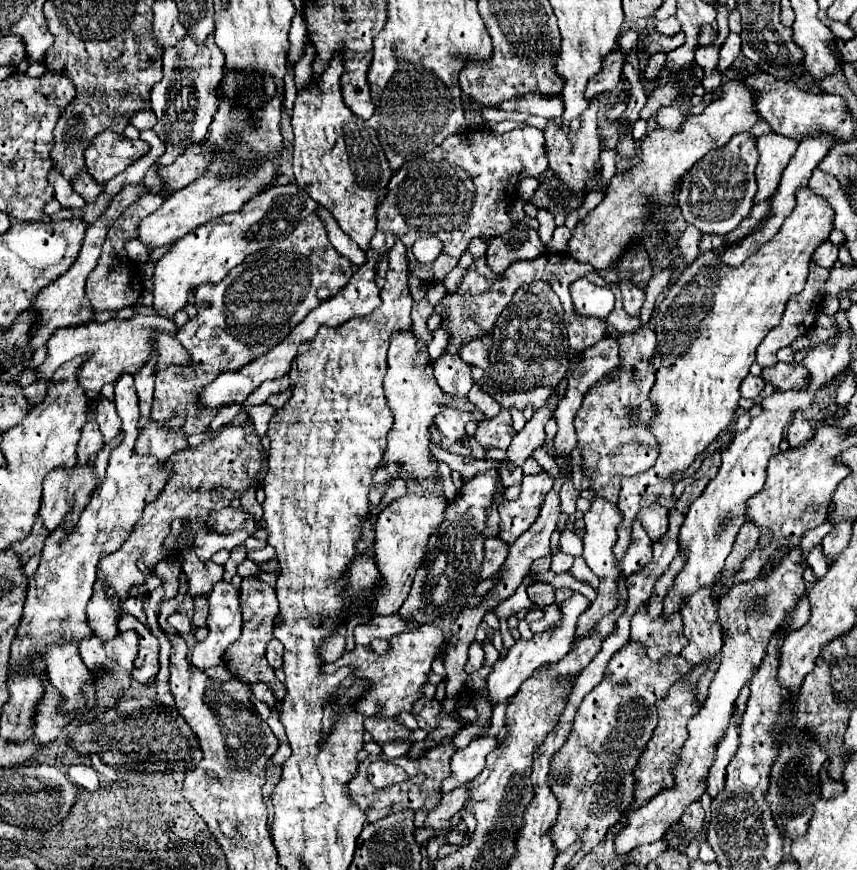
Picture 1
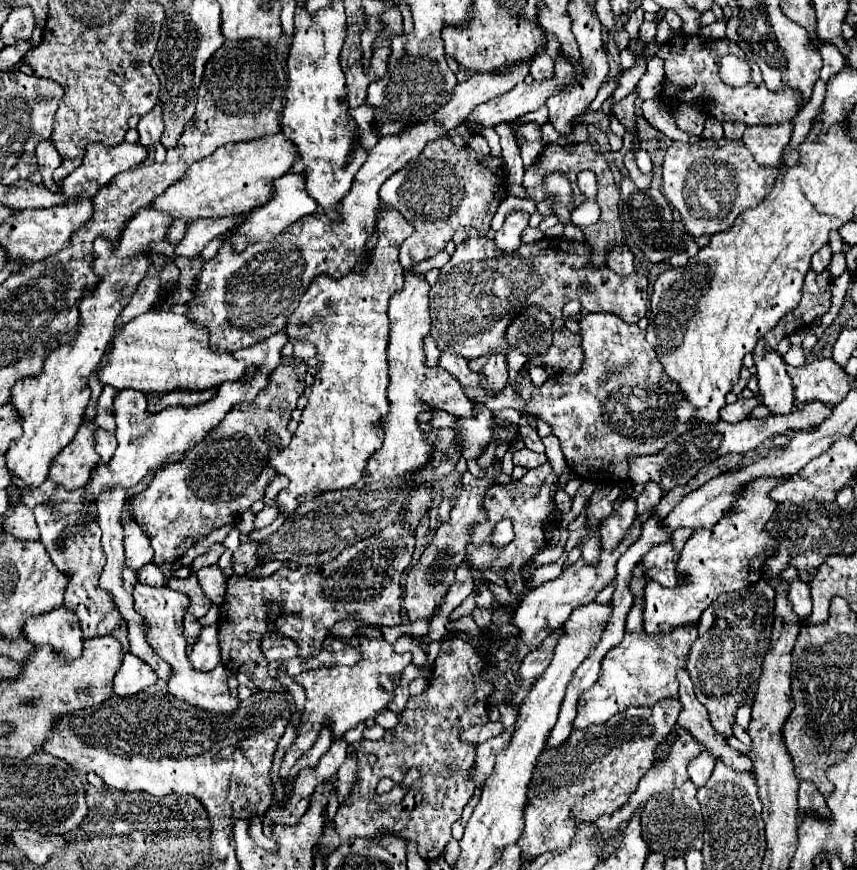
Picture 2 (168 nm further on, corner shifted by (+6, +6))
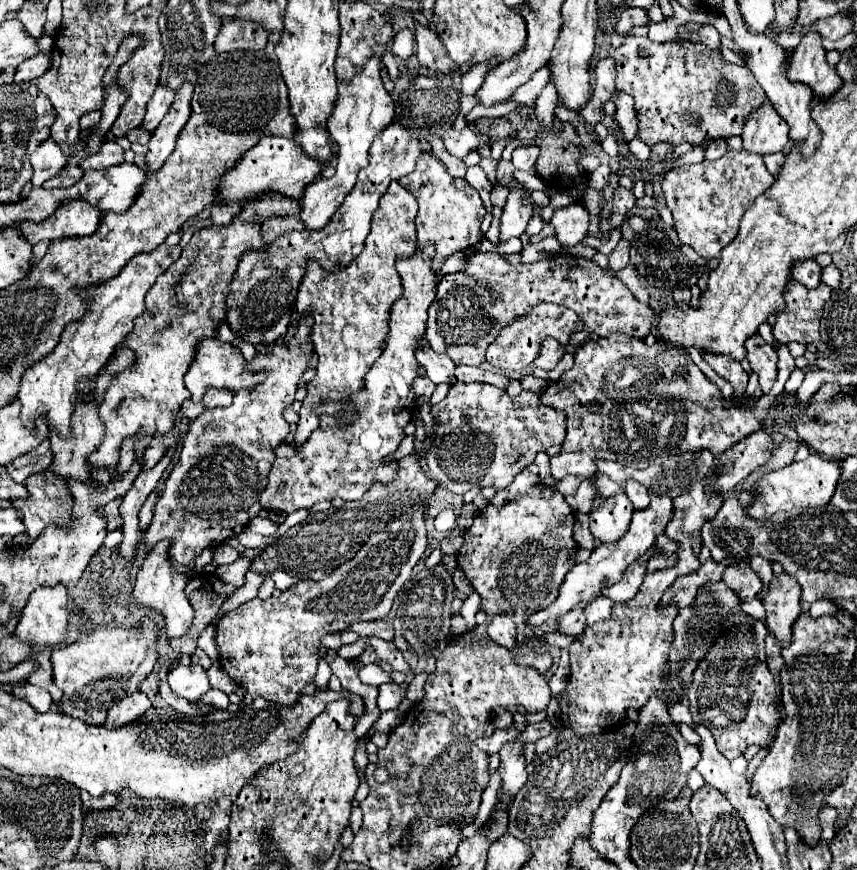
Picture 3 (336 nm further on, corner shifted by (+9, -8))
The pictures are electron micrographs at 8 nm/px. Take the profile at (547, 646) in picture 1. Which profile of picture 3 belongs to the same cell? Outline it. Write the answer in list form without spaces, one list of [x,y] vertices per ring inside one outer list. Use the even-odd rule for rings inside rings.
[[[650,494],[650,500],[652,500],[652,502],[650,502],[648,510],[642,510],[642,512],[636,510],[636,512],[634,512],[634,518],[632,518],[632,524],[630,524],[626,536],[622,536],[618,542],[598,546],[596,550],[592,550],[592,556],[590,556],[586,562],[574,564],[574,566],[570,568],[570,572],[566,574],[566,578],[564,578],[564,582],[562,582],[562,586],[560,586],[560,590],[558,590],[558,598],[556,598],[546,610],[540,610],[540,612],[532,614],[532,616],[526,620],[528,626],[538,628],[538,626],[542,626],[546,620],[550,620],[550,618],[558,620],[558,618],[562,618],[564,614],[572,612],[574,606],[578,606],[578,604],[582,604],[582,602],[592,602],[594,598],[602,596],[602,588],[604,588],[604,586],[610,586],[610,584],[618,582],[618,580],[622,578],[622,572],[624,572],[636,558],[640,558],[648,548],[652,548],[656,536],[660,536],[660,534],[664,532],[666,524],[670,522],[674,506],[672,506],[672,500],[670,500],[668,496]]]

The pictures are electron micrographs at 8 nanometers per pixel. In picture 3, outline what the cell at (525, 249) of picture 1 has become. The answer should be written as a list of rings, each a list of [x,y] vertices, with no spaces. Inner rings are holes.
[[[524,188],[512,190],[508,194],[508,202],[504,206],[502,218],[500,218],[500,242],[510,240],[512,236],[522,236],[528,220],[532,216],[532,200],[526,194]]]

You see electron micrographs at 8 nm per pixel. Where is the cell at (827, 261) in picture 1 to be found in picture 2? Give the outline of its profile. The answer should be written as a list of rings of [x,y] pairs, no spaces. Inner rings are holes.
[[[827,244],[827,246],[823,246],[819,252],[813,254],[811,270],[815,270],[817,274],[821,274],[821,272],[829,266],[829,262],[831,262],[831,248],[829,248],[829,244]]]

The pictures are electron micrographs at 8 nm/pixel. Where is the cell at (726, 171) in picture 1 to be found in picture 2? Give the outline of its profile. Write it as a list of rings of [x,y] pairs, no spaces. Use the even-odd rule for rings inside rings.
[[[721,138],[721,140],[701,140],[697,144],[671,142],[663,162],[663,194],[669,198],[673,208],[679,210],[685,228],[699,238],[703,234],[717,234],[733,226],[735,218],[743,210],[757,206],[769,194],[777,174],[779,174],[779,166],[769,168],[769,166],[757,164],[753,154],[749,154],[747,146],[741,140]]]

